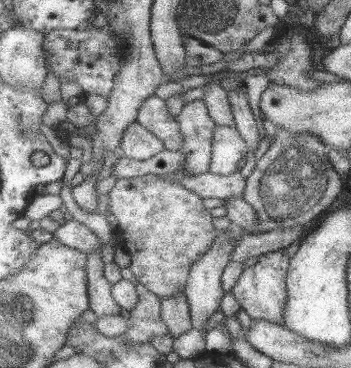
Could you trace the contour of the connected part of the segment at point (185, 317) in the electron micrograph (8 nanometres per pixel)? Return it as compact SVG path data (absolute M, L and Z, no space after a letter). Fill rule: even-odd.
M184 292L162 299L160 318L169 327L169 333L173 338L192 330L189 305Z

